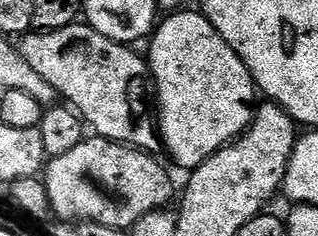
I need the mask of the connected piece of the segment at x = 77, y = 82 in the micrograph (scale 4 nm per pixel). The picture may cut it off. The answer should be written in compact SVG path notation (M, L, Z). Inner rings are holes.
M77 21L53 31L33 30L19 40L18 50L22 58L30 61L30 69L38 73L56 90L57 96L65 104L71 105L76 114L92 127L97 136L115 143L126 143L129 147L137 147L140 151L156 153L161 150L160 133L154 118L154 84L150 74L148 60L131 46L110 41L110 37L102 37L87 22Z

